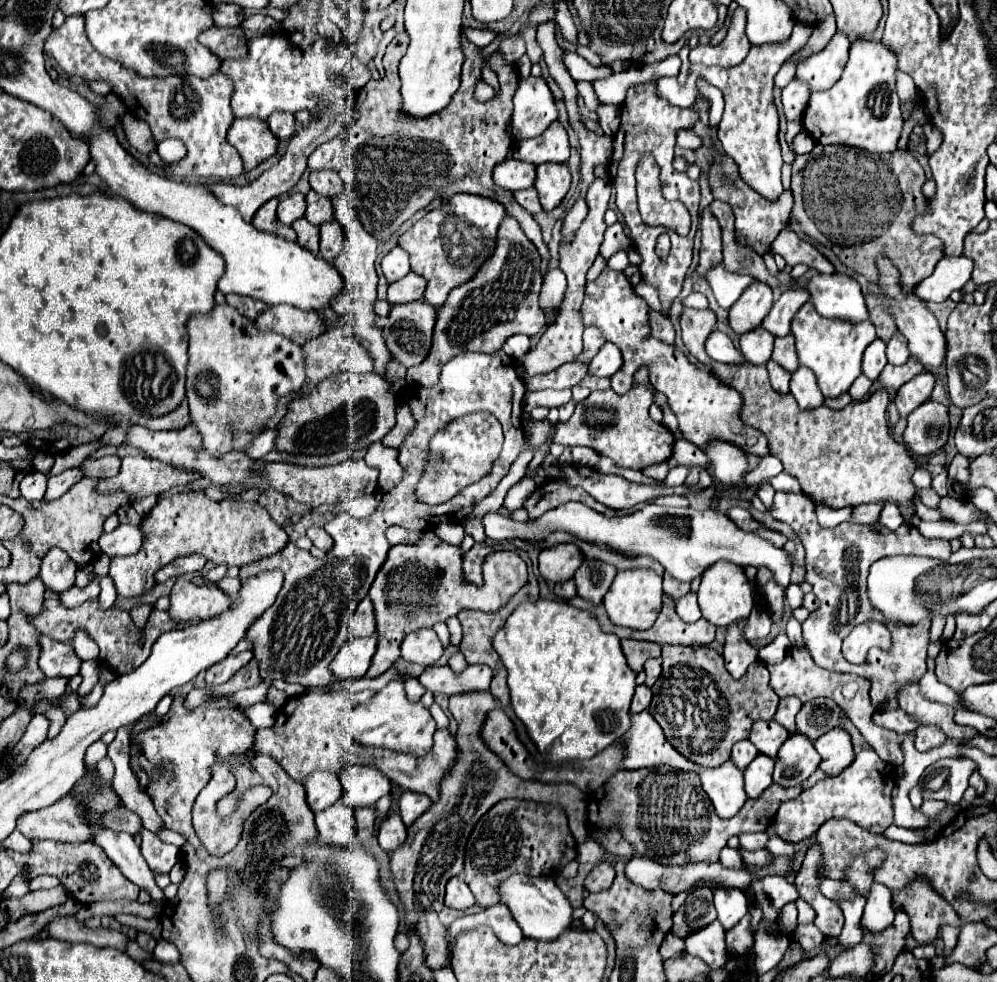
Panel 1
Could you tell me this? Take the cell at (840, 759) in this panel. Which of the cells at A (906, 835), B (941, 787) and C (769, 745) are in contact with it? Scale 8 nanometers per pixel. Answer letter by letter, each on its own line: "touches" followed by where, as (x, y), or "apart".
A: apart
B: apart
C: apart

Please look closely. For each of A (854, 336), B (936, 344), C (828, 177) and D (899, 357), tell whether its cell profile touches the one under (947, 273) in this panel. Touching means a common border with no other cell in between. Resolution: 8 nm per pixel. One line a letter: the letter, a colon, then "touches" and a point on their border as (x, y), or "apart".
A: apart
B: touches (918, 297)
C: touches (929, 275)
D: apart

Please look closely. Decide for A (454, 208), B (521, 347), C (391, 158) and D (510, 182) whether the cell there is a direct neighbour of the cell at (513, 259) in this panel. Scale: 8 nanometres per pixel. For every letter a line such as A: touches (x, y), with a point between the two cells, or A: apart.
A: touches (480, 268)
B: touches (514, 334)
C: touches (529, 240)
D: apart

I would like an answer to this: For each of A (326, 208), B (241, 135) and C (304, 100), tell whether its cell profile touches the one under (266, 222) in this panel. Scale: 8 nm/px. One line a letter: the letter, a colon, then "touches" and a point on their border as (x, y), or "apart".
A: apart
B: apart
C: touches (261, 206)

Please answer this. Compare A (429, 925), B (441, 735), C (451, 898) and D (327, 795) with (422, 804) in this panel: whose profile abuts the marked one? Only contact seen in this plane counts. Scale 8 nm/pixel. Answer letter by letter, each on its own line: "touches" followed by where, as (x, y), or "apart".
A: touches (421, 815)
B: touches (421, 793)
C: apart
D: apart

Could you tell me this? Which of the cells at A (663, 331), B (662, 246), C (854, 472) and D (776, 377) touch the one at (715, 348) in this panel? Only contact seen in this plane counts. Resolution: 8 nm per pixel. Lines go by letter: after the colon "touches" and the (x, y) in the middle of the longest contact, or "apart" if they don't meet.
A: apart
B: apart
C: touches (707, 352)
D: apart

